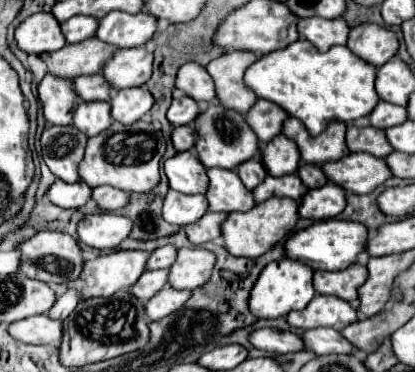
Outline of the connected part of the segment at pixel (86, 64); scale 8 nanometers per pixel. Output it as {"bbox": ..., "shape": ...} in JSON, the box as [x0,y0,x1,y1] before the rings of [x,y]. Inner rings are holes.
{"bbox":[39,37,115,79],"shape":[[[91,37],[87,41],[65,45],[55,53],[43,53],[39,57],[45,61],[47,73],[61,79],[73,79],[79,75],[99,73],[101,65],[109,59],[111,51],[115,51],[115,47]]]}

